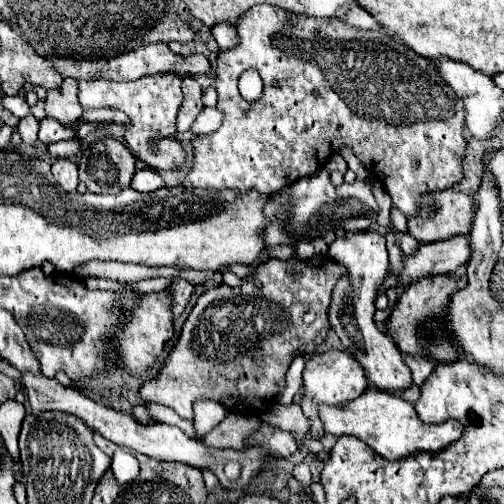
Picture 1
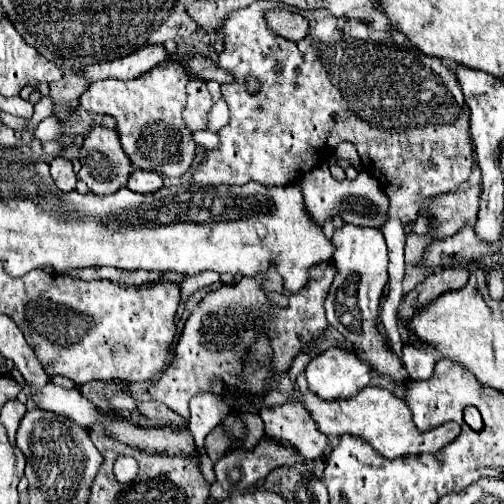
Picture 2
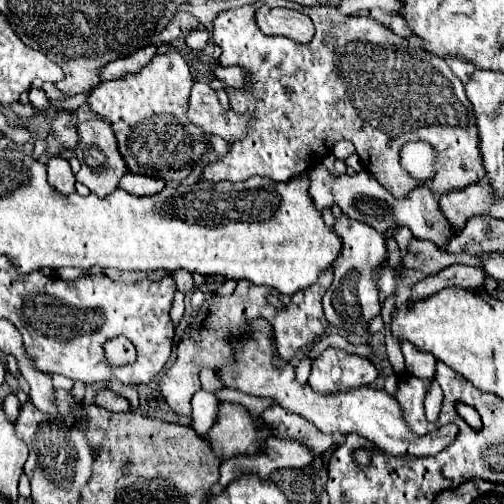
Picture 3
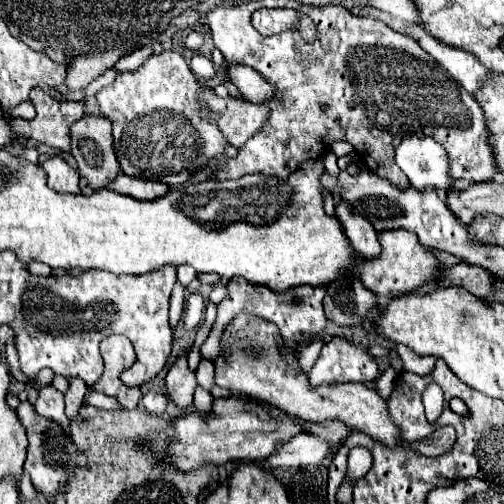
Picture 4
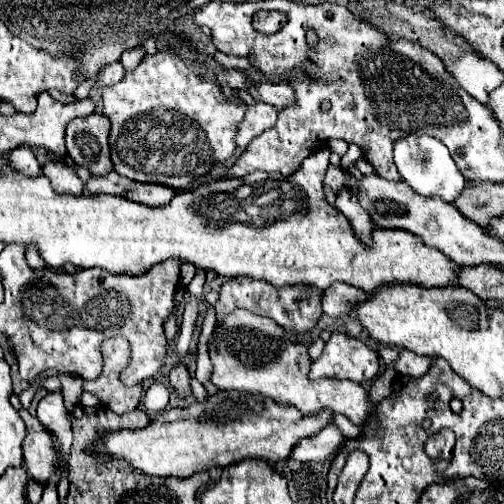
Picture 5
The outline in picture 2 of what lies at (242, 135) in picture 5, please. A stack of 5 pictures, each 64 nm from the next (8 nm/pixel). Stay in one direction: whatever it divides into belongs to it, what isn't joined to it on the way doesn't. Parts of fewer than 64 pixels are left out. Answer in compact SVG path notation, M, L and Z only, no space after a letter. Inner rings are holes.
M198 78L188 80L186 92L188 92L188 102L182 112L182 120L184 120L186 128L190 128L190 130L204 130L208 110L212 108L212 100L206 90L206 84Z

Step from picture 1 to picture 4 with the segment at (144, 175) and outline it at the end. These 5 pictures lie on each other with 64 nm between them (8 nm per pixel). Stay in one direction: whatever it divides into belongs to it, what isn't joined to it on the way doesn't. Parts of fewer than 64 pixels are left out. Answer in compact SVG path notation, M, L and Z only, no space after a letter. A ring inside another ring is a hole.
M120 174L110 186L108 190L116 190L116 192L124 192L132 198L138 200L154 200L156 196L162 196L168 186L164 182L156 182L156 180L140 180L140 178L132 178L126 174Z

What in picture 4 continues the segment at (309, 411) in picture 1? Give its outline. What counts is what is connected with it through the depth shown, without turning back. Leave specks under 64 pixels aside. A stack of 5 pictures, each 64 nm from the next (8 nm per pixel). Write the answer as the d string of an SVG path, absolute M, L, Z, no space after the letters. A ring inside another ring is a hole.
M334 336L328 344L324 344L308 378L312 386L348 382L366 384L378 378L378 364L362 346Z

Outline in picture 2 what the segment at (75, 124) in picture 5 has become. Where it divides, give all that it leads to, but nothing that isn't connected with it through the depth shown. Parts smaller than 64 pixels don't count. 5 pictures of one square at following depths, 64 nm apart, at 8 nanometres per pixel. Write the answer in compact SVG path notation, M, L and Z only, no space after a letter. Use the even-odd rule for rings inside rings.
M96 126L92 128L86 138L84 138L84 146L80 150L80 172L78 172L78 178L82 182L88 184L90 192L98 194L98 196L104 196L104 194L114 194L116 190L124 188L126 186L126 180L128 176L132 174L132 162L128 158L128 154L122 150L120 146L120 140L118 140L118 134L110 128L104 128L104 126Z

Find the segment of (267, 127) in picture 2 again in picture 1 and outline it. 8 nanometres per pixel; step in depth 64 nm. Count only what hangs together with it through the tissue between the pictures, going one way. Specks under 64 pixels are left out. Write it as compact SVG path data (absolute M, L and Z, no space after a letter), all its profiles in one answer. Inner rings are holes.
M262 4L262 6L254 6L250 8L246 14L240 16L240 20L236 22L236 30L240 36L240 44L234 50L228 52L220 52L218 60L216 60L216 76L212 80L212 86L218 92L218 110L222 112L224 120L222 126L216 132L210 134L202 134L196 136L192 140L192 148L194 148L194 158L192 158L192 168L186 174L186 184L192 188L210 188L216 192L222 190L232 190L236 196L246 194L248 190L258 190L264 196L270 196L272 192L294 184L296 180L304 178L304 176L312 176L316 174L322 164L326 162L326 158L334 152L338 152L340 148L350 148L356 158L362 162L362 166L368 170L368 174L380 178L382 186L386 188L386 192L392 196L392 204L398 206L406 218L412 216L412 212L416 212L416 202L418 196L422 196L424 192L436 192L438 188L452 188L454 184L460 182L462 178L462 158L464 158L464 150L466 150L466 138L462 136L462 126L464 126L464 106L460 104L460 100L456 100L456 96L452 96L452 90L440 80L440 76L436 76L436 68L432 68L432 64L428 64L428 58L422 58L420 54L412 52L408 46L404 46L402 42L394 40L394 36L382 32L382 30L362 30L362 28L352 28L336 18L306 18L306 16L290 16L274 6ZM254 68L262 82L264 82L264 94L260 100L256 102L246 102L240 92L238 92L238 78L244 70ZM386 234L386 240L388 240L388 254L390 254L390 266L392 270L400 270L402 268L402 250L396 246L396 236L394 234Z

